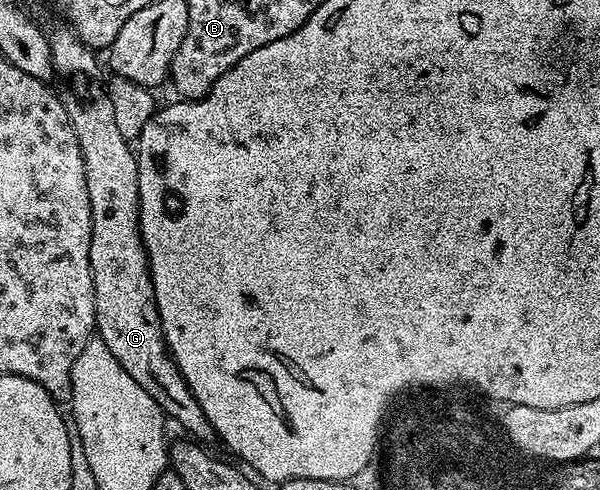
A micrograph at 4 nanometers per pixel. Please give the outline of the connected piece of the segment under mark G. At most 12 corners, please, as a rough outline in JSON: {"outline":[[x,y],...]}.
{"outline":[[47,34],[89,188],[95,328],[192,439],[216,441],[161,328],[139,160],[96,51]]}

